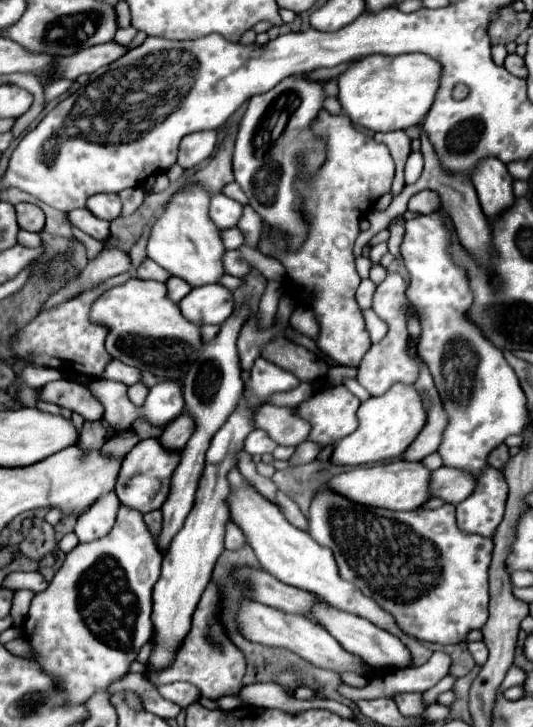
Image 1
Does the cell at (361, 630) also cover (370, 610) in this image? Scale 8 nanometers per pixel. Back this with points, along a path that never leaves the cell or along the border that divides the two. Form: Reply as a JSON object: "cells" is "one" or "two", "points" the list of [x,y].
{"cells":"two","points":[[321,601],[327,602],[341,611],[364,617],[364,620],[369,619],[376,626],[382,627],[399,637],[411,650],[415,665]]}

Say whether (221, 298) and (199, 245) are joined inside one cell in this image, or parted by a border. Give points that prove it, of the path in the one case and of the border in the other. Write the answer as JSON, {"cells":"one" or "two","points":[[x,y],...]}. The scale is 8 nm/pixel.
{"cells":"two","points":[[192,288],[202,287],[203,285],[213,284],[217,282]]}

